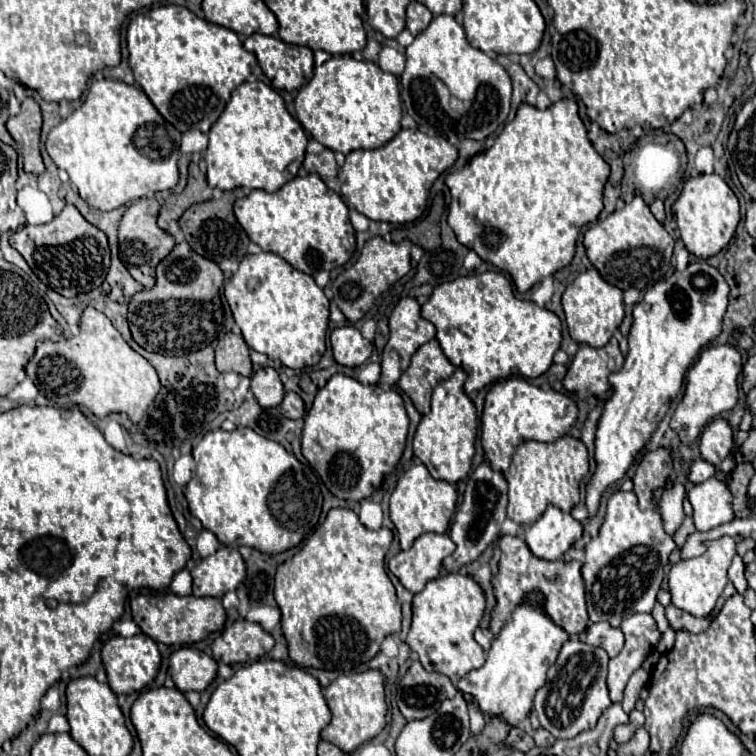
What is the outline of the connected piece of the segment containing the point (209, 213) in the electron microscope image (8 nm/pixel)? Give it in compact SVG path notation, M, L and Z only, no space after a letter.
M224 194L220 200L206 200L200 204L192 204L180 218L180 228L188 244L192 246L192 250L216 262L228 274L232 274L236 270L234 266L240 264L240 260L248 254L248 244L250 244L246 232L242 230L236 216L232 214L232 204L234 200L228 194Z

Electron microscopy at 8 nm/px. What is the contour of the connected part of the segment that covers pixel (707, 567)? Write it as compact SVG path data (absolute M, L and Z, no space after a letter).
M724 536L724 538L718 538L716 542L708 542L708 550L702 556L692 558L692 560L680 560L676 566L672 566L668 574L672 604L696 618L708 616L728 584L726 570L734 554L736 554L736 542L730 536Z

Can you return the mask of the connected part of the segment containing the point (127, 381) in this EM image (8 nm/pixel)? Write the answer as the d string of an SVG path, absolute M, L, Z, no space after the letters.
M90 306L82 312L80 334L60 342L40 342L34 358L26 364L26 374L40 394L56 406L78 404L98 418L112 412L124 412L134 424L140 422L160 390L154 366L124 342L120 332L102 312Z

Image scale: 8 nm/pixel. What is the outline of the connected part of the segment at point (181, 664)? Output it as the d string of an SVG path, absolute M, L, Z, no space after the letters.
M180 648L170 656L168 674L180 692L202 692L216 676L216 660L196 648Z

